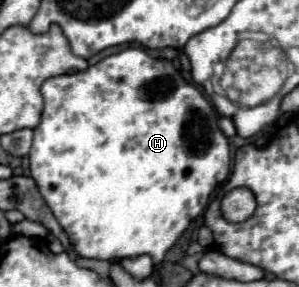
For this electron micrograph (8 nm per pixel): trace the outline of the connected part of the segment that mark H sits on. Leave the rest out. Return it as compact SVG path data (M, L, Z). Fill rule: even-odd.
M131 47L131 49L125 49L117 55L105 57L85 71L51 77L41 85L41 95L45 99L45 109L43 109L41 123L33 129L35 135L33 135L33 147L31 147L31 153L29 153L31 177L35 179L41 197L47 201L47 205L55 213L57 221L61 223L61 227L69 235L75 251L81 257L107 259L107 261L119 261L119 259L125 259L125 257L133 259L133 257L139 257L143 253L149 253L153 257L155 265L161 265L167 249L189 227L189 223L205 211L211 193L229 175L231 151L229 151L227 137L217 127L219 113L213 109L213 105L203 97L203 93L195 85L189 85L179 75L179 71L173 67L171 61L153 59L143 49L137 49L137 47Z

